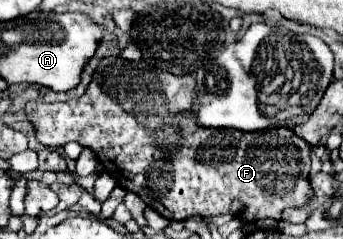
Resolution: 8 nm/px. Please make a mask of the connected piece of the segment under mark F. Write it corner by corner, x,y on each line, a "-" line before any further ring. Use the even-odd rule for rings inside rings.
106,57
100,61
100,67
88,87
88,91
80,97
80,99
72,99
66,103
38,103
32,101
26,105
26,115
28,119
34,123
36,127
36,137
40,143
44,143
46,147
62,147
68,141
76,141
82,147
88,147
96,153
98,161
104,165
106,173
110,173
116,183
120,187
124,187
126,191
136,193
148,207
152,207
154,211
158,211
162,217
170,219
170,221
184,221
188,217
216,217
216,215
228,215
232,211
232,201
240,199
242,201
242,209
238,213
238,217
242,217
244,221
258,221
258,219
280,219
282,211
286,207
302,207
310,201
310,197
314,195
310,183
308,183
308,171
310,171
310,145
300,139
292,129
264,129
264,131
254,131
254,133
242,133
238,129
210,129
210,127
202,127
194,121
194,111
192,111
192,103
194,103
194,85
196,79
190,75
172,75
166,71
154,71
154,69
144,69
144,65
140,65
138,61
128,61
122,57

